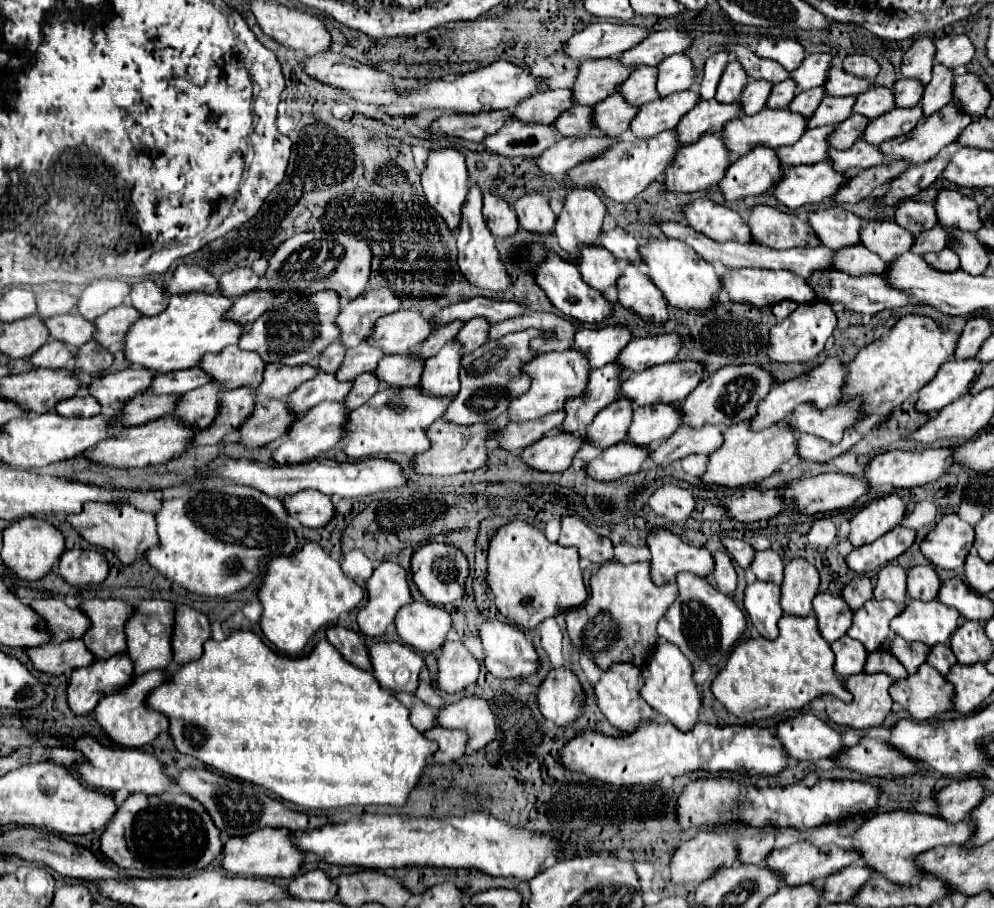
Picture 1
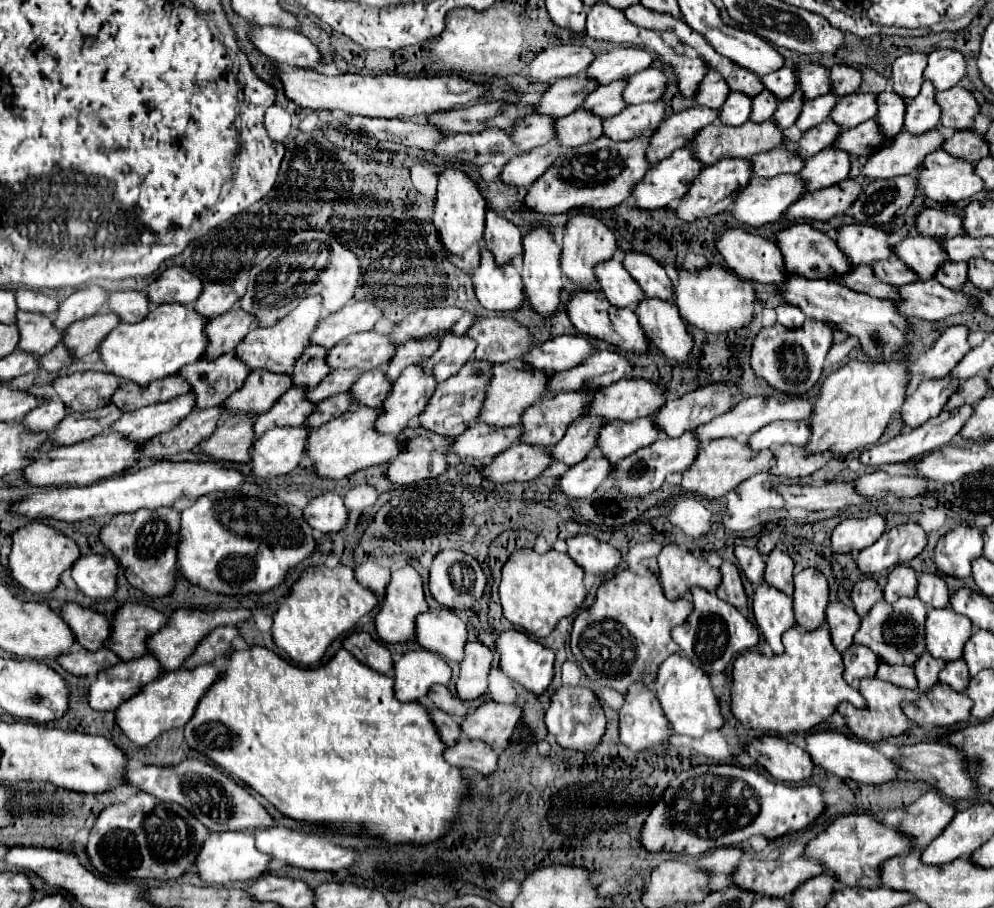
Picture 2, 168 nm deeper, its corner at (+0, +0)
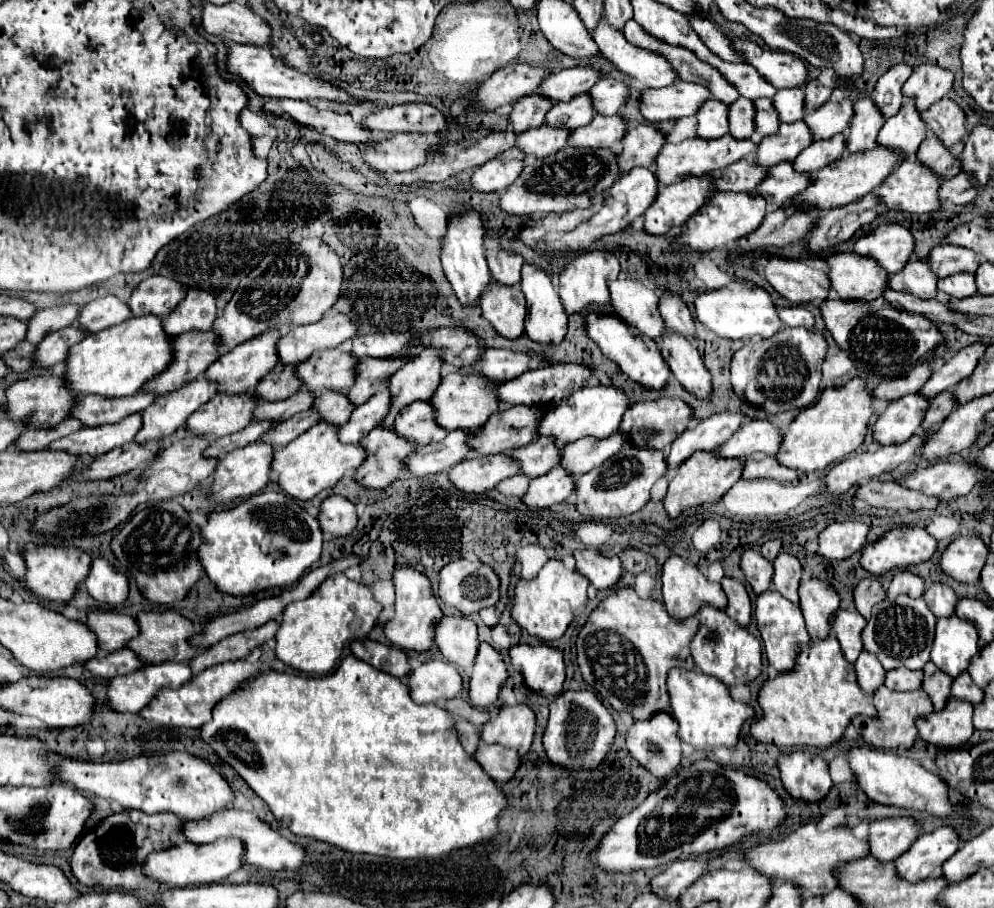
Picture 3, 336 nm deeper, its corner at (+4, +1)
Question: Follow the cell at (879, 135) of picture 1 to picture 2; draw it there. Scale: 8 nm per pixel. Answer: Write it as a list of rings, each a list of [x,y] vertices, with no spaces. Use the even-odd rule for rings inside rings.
[[[870,118],[868,122],[862,122],[852,130],[842,130],[834,146],[846,150],[852,156],[868,156],[872,154],[872,150],[876,150],[884,142],[886,138],[884,134],[880,134],[880,126],[876,126],[876,120]]]

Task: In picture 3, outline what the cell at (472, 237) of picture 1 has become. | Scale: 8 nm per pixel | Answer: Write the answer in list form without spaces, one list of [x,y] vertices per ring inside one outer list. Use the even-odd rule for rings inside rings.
[[[492,283],[480,299],[480,309],[498,335],[506,339],[518,339],[524,335],[524,317],[528,309],[518,285],[504,287]]]

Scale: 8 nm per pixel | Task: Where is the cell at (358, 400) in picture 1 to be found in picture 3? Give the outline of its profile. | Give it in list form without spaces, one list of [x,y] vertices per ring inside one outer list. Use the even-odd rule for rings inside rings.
[[[304,411],[304,413],[298,413],[296,417],[290,417],[288,421],[282,421],[278,425],[274,425],[270,429],[270,433],[264,433],[264,437],[260,437],[260,441],[266,441],[268,445],[272,445],[274,449],[278,447],[284,447],[288,445],[292,439],[296,439],[298,435],[302,435],[308,427],[316,425],[318,419],[318,413],[314,411]]]

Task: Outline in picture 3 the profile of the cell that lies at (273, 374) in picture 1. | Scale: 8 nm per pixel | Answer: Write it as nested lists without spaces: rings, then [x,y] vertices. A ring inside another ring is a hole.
[[[214,395],[208,403],[196,409],[186,421],[186,433],[202,437],[224,437],[238,433],[252,421],[252,409],[258,401],[244,395]]]

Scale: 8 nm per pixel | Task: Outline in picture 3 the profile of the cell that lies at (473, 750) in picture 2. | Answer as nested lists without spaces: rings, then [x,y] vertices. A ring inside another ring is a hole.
[[[482,743],[476,751],[476,761],[498,783],[508,783],[510,779],[514,779],[514,773],[518,771],[522,757],[516,753],[516,749]]]

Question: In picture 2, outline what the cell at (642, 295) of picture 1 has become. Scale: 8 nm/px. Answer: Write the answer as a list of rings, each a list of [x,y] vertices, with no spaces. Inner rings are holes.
[[[644,298],[636,306],[636,316],[646,336],[672,360],[686,360],[692,350],[692,338],[680,318],[674,302],[660,302],[660,298]]]

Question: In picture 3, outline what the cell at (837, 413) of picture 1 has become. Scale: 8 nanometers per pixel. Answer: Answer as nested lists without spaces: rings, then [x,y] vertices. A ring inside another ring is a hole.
[[[750,421],[748,425],[742,425],[724,445],[716,449],[718,457],[724,459],[738,459],[752,453],[766,453],[776,455],[782,441],[782,433],[768,421]]]

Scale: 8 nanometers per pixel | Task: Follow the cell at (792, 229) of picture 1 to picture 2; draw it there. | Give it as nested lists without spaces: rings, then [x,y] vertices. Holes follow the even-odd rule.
[[[806,222],[792,224],[788,228],[778,230],[776,232],[776,244],[778,244],[778,248],[780,248],[782,256],[784,256],[786,270],[788,272],[798,272],[798,274],[802,274],[806,278],[828,278],[830,280],[834,274],[848,272],[848,268],[850,268],[848,258],[838,250],[836,242],[828,234],[812,228]]]

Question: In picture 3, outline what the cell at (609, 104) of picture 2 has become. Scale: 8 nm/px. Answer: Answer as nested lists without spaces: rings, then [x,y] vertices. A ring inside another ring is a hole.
[[[584,93],[580,97],[572,97],[572,101],[566,103],[554,103],[552,109],[546,113],[546,125],[550,127],[562,127],[562,129],[576,129],[582,125],[588,125],[594,117],[594,109],[590,103],[590,97]]]

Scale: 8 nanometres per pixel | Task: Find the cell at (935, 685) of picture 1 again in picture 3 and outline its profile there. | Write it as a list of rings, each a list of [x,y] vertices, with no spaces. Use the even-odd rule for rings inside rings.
[[[950,699],[944,711],[934,711],[932,715],[918,719],[916,727],[920,737],[940,749],[958,749],[974,733],[972,725],[974,705],[960,699]]]

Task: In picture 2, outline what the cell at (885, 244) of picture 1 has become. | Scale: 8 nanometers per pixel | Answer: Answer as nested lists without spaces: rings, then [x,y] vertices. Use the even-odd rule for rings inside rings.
[[[908,236],[900,244],[892,246],[892,252],[906,266],[912,266],[920,280],[930,280],[940,268],[940,264],[948,260],[940,242],[936,242],[936,238],[924,236]]]

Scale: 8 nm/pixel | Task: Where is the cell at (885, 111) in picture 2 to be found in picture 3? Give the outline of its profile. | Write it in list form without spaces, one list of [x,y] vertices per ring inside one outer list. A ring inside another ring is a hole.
[[[870,97],[854,99],[854,117],[850,133],[846,135],[846,149],[850,153],[860,153],[876,147],[876,133],[884,125],[880,109]]]

